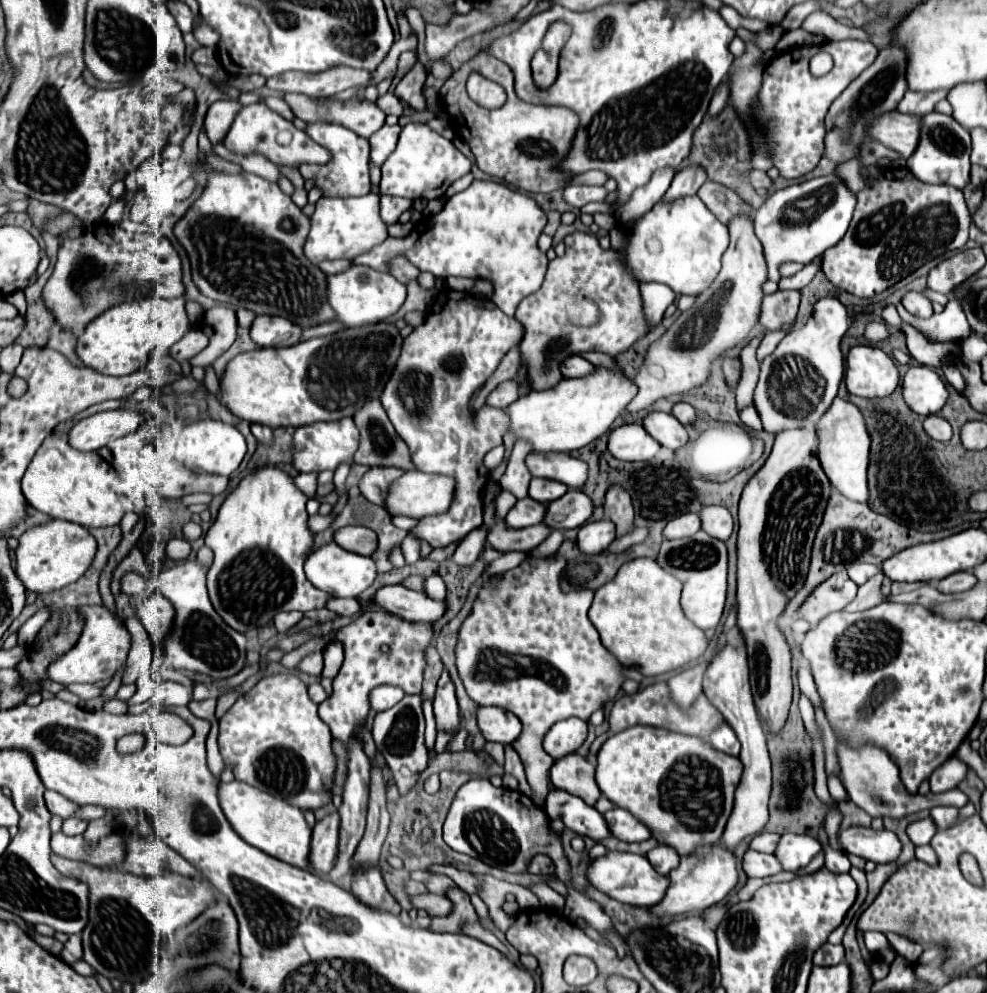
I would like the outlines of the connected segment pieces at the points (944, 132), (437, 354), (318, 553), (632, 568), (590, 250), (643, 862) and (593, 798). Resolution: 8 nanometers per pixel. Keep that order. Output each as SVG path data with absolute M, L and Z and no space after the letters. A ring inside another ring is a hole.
M932 111L920 117L922 131L914 155L908 159L908 169L924 183L952 185L964 189L970 183L970 133L952 117Z
M448 289L438 295L432 307L438 307L438 311L432 309L426 321L402 341L402 355L398 357L398 363L390 373L390 379L386 381L380 401L396 433L408 445L414 467L422 473L438 473L456 479L454 505L450 505L450 511L442 515L422 517L422 521L418 521L418 527L414 527L412 531L412 535L428 541L436 549L436 547L448 547L450 543L458 543L472 529L482 525L480 495L490 479L490 471L484 467L484 455L492 447L502 443L502 435L506 433L506 427L510 427L508 425L510 421L506 419L504 410L487 404L474 413L470 407L470 399L476 393L476 389L480 389L480 385L484 385L486 379L496 371L506 351L522 337L522 325L514 317L504 315L492 301L478 299L464 291Z
M334 541L314 549L304 563L304 571L314 587L328 591L334 597L358 597L364 589L368 589L372 585L372 581L376 577L376 565L370 557L350 553L350 551L342 549L340 545L336 545Z
M646 557L632 559L630 563L624 563L618 569L618 575L610 583L602 585L596 591L588 617L596 627L596 631L602 635L600 637L602 645L612 655L616 655L616 659L624 667L636 667L642 675L662 675L700 659L708 647L708 639L702 629L690 623L680 623L680 621L688 621L680 607L680 591L682 591L682 583L674 575L666 573L654 559L646 559Z
M570 233L564 239L566 255L556 257L548 265L548 273L544 285L520 301L516 307L516 319L524 325L526 335L522 339L522 361L528 365L528 375L534 389L550 389L560 379L562 373L558 365L580 351L600 351L606 355L624 353L630 345L640 341L652 325L648 325L644 317L640 285L638 281L626 271L620 261L618 251L608 249L604 251L598 239L590 233ZM576 297L593 297L598 305L600 319L592 327L578 327L570 321L570 311L577 308Z
M608 851L606 855L592 859L586 869L586 877L590 885L602 891L604 895L610 895L620 903L628 903L636 907L650 907L658 903L668 889L668 877L656 873L644 855L622 853L622 851Z
M578 753L566 755L552 765L552 785L594 805L600 799L600 789L594 781L594 765Z

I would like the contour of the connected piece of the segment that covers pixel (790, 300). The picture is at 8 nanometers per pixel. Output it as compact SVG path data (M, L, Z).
M799 290L776 291L772 295L766 295L762 301L760 325L774 331L774 329L780 329L784 323L794 321L800 300Z

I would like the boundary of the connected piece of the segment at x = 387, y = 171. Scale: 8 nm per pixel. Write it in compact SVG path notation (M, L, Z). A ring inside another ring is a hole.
M408 123L402 127L396 149L382 163L380 193L406 199L436 199L442 197L456 179L470 173L470 159L464 157L452 141L438 135L424 123Z

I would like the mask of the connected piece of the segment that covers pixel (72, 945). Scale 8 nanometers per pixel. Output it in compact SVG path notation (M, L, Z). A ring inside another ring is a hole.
M70 935L70 939L68 939L68 943L64 945L60 957L62 957L68 965L72 965L74 961L82 959L82 937L80 937L80 935Z

